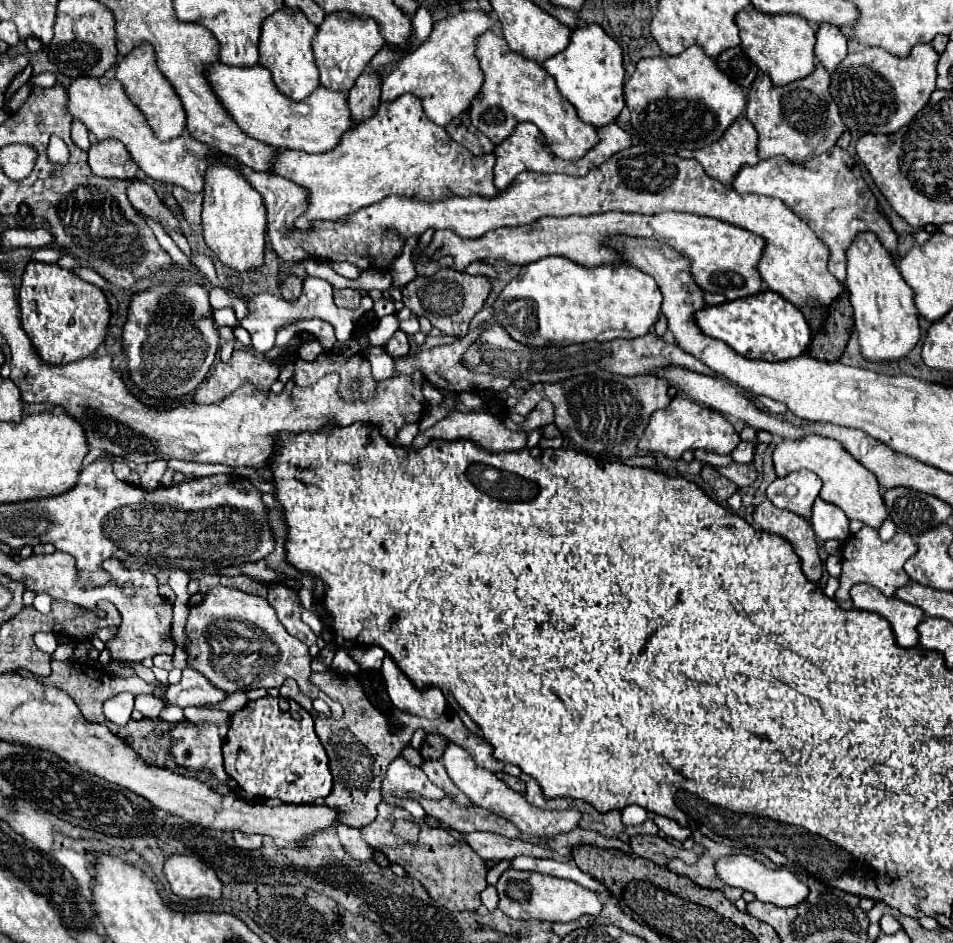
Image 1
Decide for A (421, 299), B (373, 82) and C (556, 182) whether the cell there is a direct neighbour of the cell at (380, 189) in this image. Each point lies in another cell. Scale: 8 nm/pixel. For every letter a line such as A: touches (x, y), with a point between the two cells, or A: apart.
A: apart
B: touches (370, 116)
C: touches (370, 204)

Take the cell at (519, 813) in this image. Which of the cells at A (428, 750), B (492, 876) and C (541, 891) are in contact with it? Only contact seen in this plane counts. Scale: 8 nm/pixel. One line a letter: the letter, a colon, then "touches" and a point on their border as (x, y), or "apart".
A: touches (444, 750)
B: apart
C: apart

